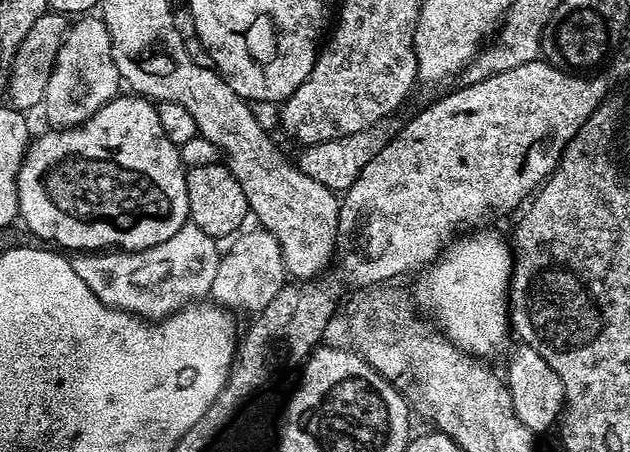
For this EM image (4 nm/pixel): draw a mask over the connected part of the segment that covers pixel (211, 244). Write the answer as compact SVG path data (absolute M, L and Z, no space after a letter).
M188 220L178 232L168 236L164 244L143 250L78 252L70 258L70 263L76 276L80 276L104 304L147 320L161 320L186 303L210 294L220 257L218 246L215 238Z

